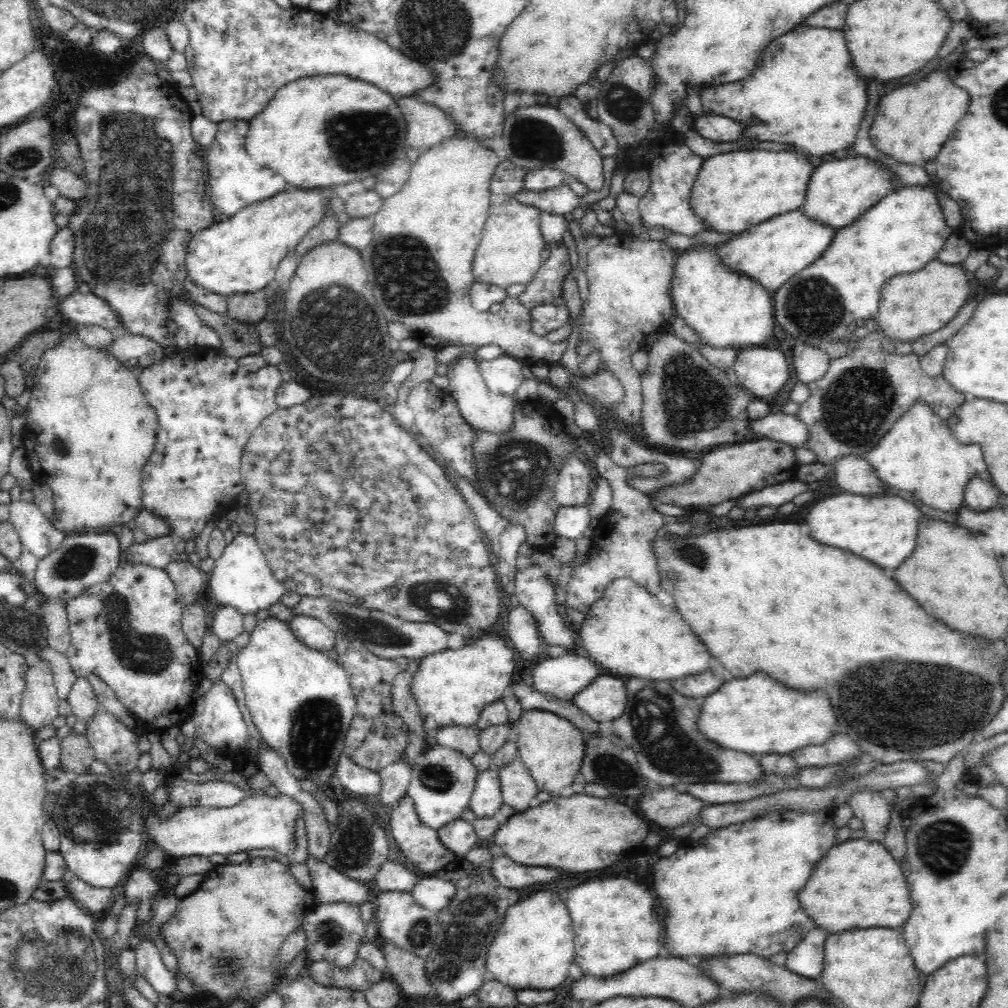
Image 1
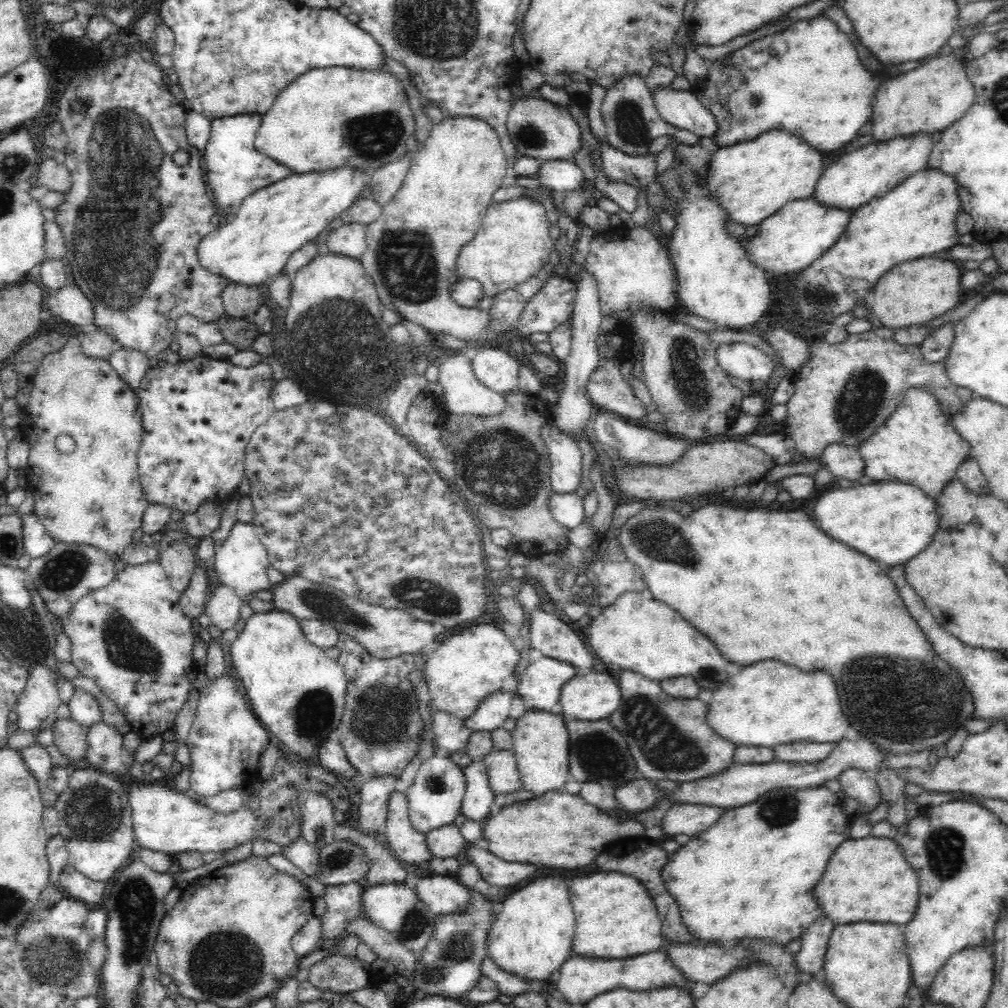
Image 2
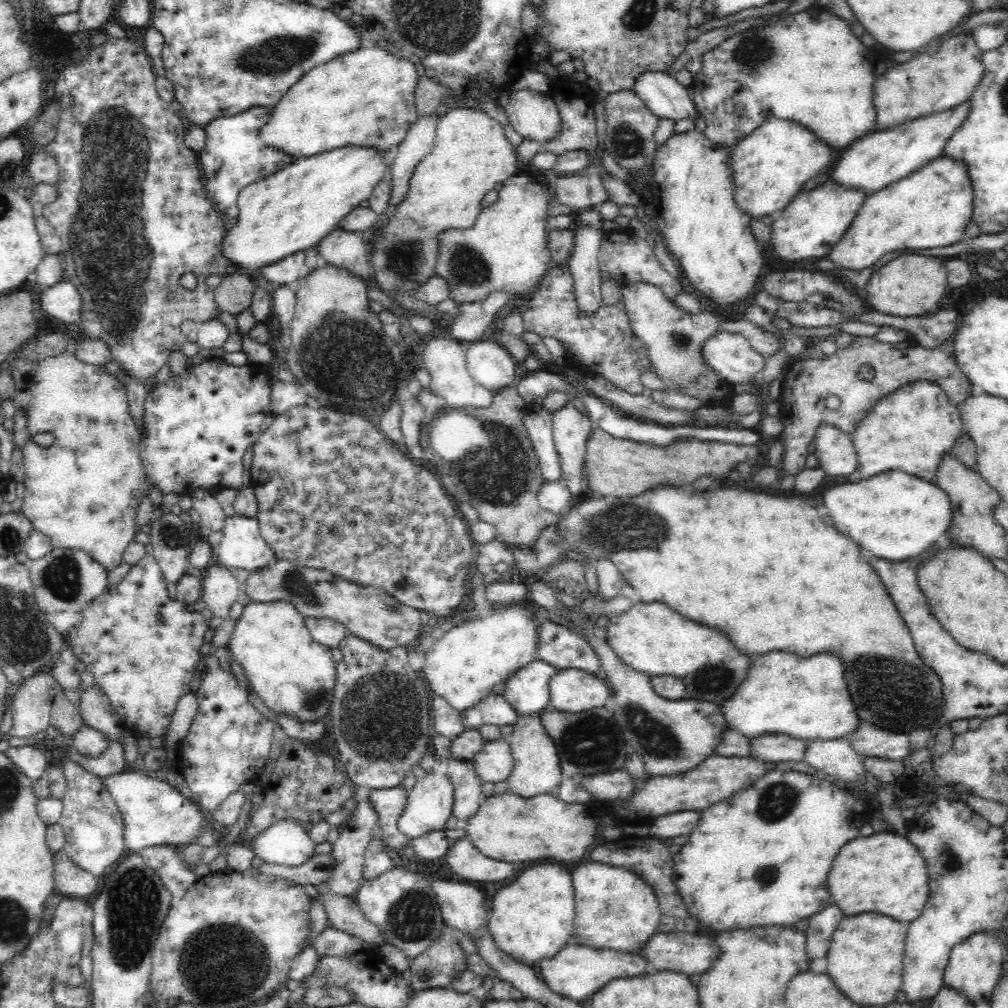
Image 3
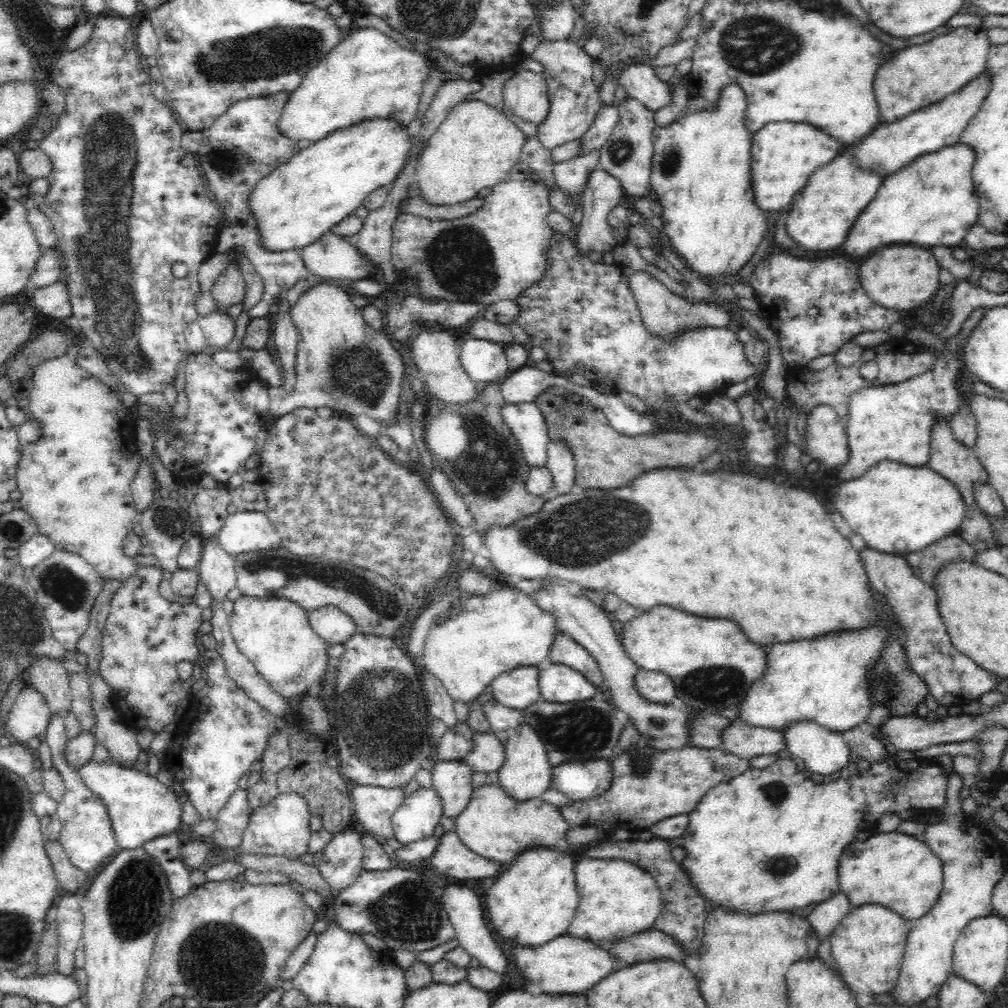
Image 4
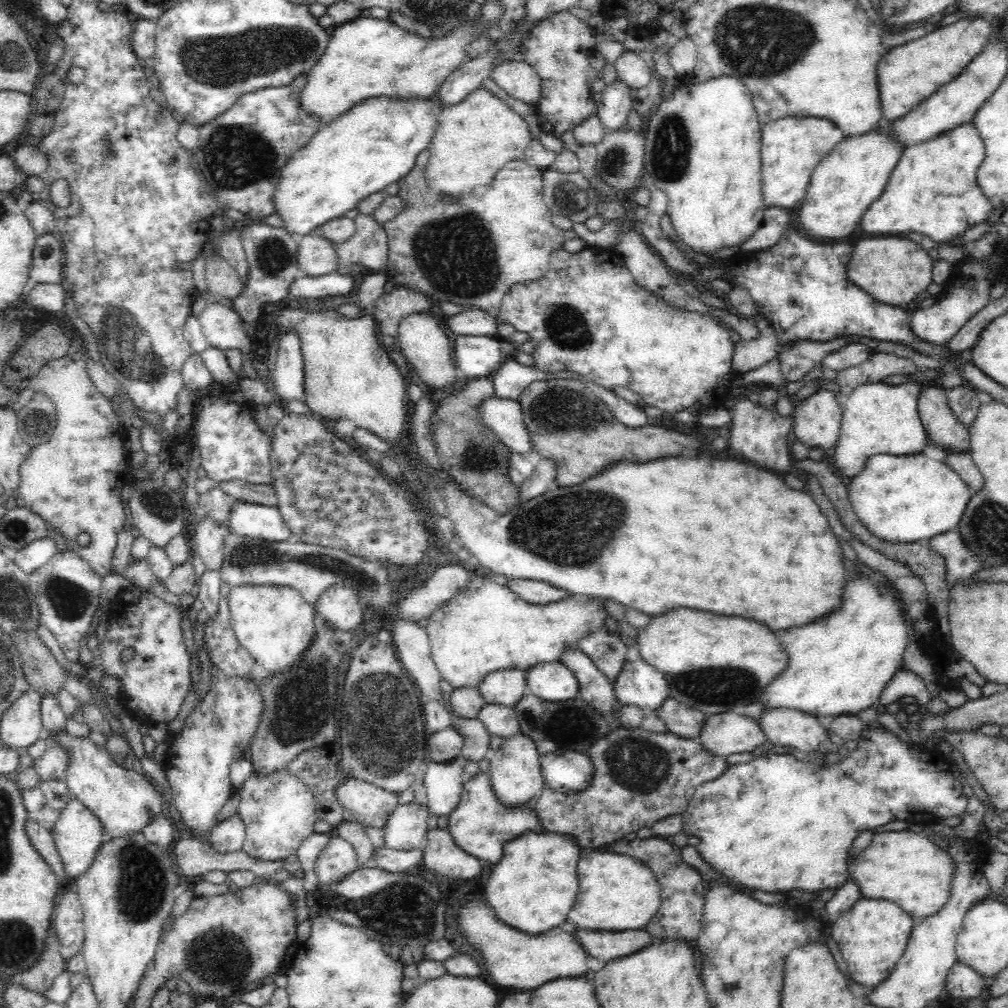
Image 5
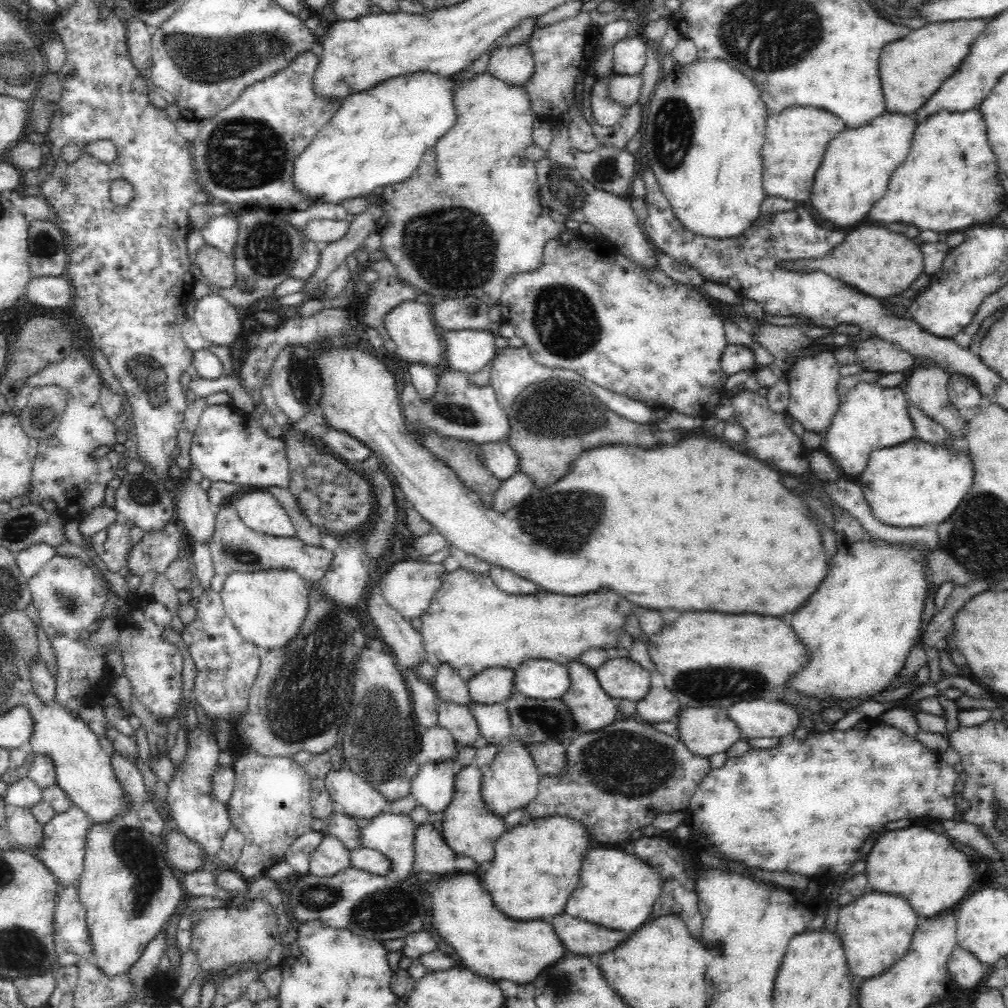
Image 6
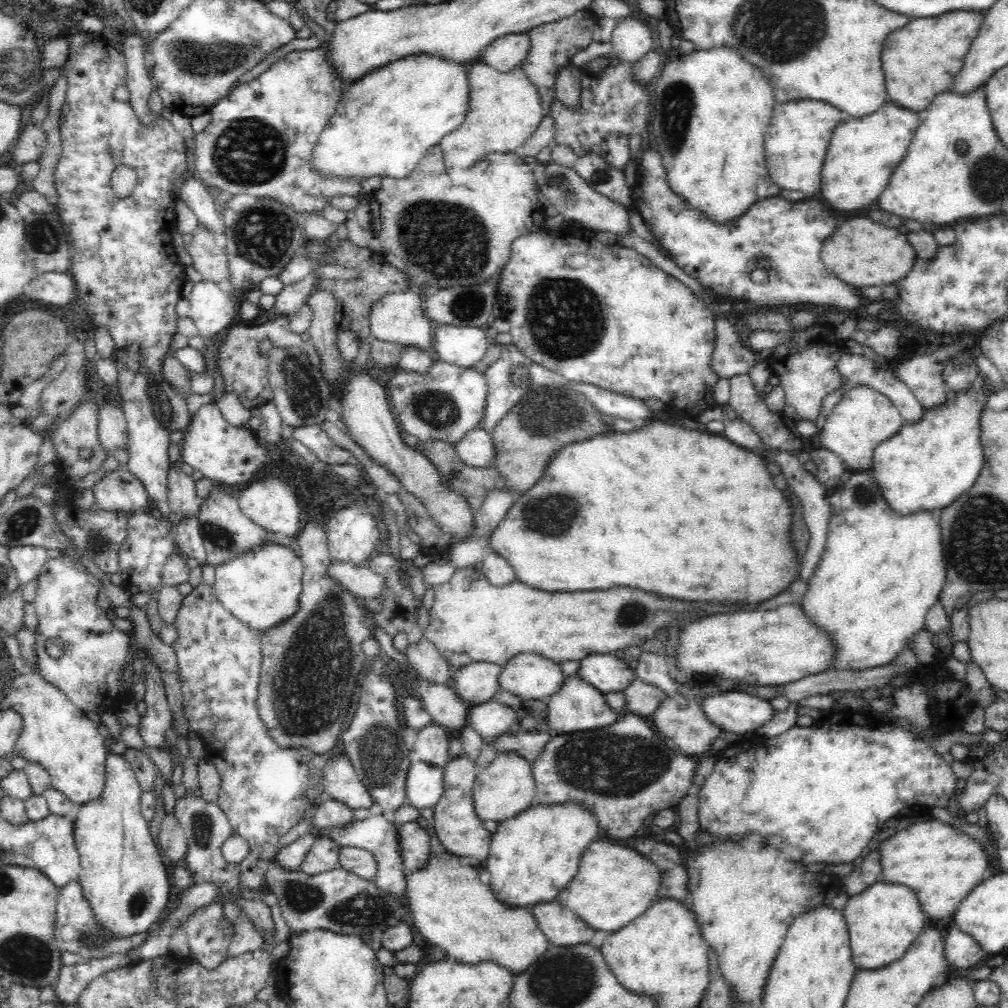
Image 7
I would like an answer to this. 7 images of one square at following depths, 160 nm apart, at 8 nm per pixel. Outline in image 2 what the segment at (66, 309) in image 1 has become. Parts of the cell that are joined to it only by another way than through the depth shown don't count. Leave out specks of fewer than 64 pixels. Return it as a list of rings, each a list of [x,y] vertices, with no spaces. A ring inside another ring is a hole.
[[[62,286],[51,290],[46,298],[46,304],[52,312],[76,326],[92,324],[94,320],[94,309],[90,300],[78,290],[78,286]]]

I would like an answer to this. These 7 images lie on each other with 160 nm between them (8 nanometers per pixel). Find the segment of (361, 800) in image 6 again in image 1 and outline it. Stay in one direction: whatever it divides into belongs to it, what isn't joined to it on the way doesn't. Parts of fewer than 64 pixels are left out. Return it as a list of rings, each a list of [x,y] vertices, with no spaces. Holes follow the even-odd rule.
[[[407,794],[391,809],[389,825],[398,848],[420,870],[432,873],[455,859],[454,853],[438,841],[436,829],[420,823]]]

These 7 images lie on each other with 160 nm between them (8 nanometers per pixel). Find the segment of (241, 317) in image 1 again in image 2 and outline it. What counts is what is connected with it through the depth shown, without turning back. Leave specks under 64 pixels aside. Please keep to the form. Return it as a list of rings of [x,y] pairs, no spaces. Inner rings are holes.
[[[229,281],[226,288],[220,294],[225,314],[235,319],[244,319],[250,312],[258,310],[258,306],[264,303],[264,297],[258,291],[258,286],[246,286]]]

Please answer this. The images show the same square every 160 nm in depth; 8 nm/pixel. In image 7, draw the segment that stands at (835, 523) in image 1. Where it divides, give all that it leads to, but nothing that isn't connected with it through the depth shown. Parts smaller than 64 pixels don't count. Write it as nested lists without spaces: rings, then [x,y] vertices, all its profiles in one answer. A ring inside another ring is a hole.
[[[987,377],[980,388],[954,392],[940,406],[924,408],[918,422],[903,422],[900,430],[876,446],[873,452],[871,475],[880,487],[887,503],[900,514],[920,510],[938,513],[952,504],[958,496],[970,490],[985,467],[980,440],[981,414],[987,396],[994,387]],[[983,396],[983,400],[979,398]]]

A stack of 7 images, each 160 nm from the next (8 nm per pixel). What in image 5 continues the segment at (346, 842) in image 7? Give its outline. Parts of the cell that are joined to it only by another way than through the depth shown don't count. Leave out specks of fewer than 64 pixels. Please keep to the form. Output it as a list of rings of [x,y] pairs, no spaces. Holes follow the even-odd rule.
[[[412,801],[407,805],[398,804],[390,812],[390,817],[383,827],[384,847],[392,850],[414,850],[422,849],[425,844],[426,832],[428,832],[427,819],[429,817],[428,807],[420,806]]]

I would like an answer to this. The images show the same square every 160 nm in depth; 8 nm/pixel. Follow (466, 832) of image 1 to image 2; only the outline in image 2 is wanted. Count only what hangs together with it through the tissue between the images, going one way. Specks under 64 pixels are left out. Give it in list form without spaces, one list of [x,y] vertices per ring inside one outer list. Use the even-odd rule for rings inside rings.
[[[452,823],[424,833],[424,841],[432,856],[436,856],[436,858],[455,857],[460,859],[463,849],[468,844],[458,827]]]

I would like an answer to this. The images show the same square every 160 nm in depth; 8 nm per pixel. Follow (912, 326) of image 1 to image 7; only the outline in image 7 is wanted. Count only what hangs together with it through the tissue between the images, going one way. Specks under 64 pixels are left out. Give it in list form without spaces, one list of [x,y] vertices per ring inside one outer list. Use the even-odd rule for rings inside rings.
[[[850,218],[842,222],[830,238],[822,240],[822,244],[820,258],[824,266],[840,280],[852,282],[852,286],[857,288],[894,284],[910,272],[916,260],[906,235],[871,218]]]

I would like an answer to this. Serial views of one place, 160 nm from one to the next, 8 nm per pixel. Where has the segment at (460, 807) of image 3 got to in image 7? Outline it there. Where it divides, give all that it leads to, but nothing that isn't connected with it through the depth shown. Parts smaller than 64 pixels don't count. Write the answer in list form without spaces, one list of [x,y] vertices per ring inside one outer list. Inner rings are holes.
[[[411,751],[410,764],[406,772],[407,802],[414,808],[434,807],[442,796],[442,767],[422,762],[414,751]]]

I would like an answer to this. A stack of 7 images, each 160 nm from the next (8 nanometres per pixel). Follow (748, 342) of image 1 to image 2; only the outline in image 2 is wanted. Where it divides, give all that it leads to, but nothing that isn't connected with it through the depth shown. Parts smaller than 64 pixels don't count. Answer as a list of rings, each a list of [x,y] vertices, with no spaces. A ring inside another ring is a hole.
[[[676,141],[670,167],[657,174],[657,182],[661,184],[666,196],[663,208],[675,221],[675,226],[669,235],[666,246],[675,268],[677,296],[684,310],[690,310],[692,314],[710,321],[721,330],[744,331],[754,327],[756,322],[760,322],[764,316],[768,315],[768,308],[772,304],[772,296],[770,295],[772,294],[772,286],[770,286],[770,282],[766,282],[765,269],[756,266],[747,257],[743,240],[730,234],[727,229],[730,220],[727,218],[725,210],[706,189],[711,154],[702,147],[699,141],[695,144]],[[682,165],[690,167],[692,173],[696,175],[696,182],[690,189],[681,182],[679,168]]]

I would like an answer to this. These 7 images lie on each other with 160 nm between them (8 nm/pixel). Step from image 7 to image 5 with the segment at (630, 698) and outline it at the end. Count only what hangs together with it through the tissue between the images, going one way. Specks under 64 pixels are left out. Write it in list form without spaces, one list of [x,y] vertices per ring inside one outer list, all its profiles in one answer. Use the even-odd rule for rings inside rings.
[[[666,696],[653,712],[666,725],[667,732],[690,739],[698,739],[707,714],[702,709],[686,706],[670,696]]]

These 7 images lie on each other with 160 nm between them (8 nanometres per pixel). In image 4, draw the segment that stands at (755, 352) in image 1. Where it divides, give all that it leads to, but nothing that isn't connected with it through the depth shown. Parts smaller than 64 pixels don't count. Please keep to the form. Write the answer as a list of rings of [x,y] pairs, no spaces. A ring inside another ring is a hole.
[[[555,232],[552,235],[549,257],[547,274],[514,298],[518,303],[518,316],[514,322],[530,337],[540,339],[540,346],[547,353],[546,360],[551,364],[554,374],[572,376],[581,373],[592,384],[608,384],[618,392],[625,390],[638,396],[647,406],[658,408],[663,413],[677,414],[677,403],[687,402],[700,393],[721,393],[730,385],[744,382],[754,372],[761,372],[760,366],[756,367],[746,361],[744,343],[738,341],[737,334],[728,327],[685,328],[672,339],[662,339],[650,333],[642,322],[640,309],[630,290],[629,270],[616,261],[606,264],[580,254],[570,234]]]

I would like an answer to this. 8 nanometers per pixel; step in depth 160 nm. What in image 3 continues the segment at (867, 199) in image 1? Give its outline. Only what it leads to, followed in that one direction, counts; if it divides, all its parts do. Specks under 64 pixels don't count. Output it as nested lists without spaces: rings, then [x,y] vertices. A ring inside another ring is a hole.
[[[971,98],[954,108],[905,121],[894,129],[879,131],[876,128],[876,132],[860,137],[841,152],[830,170],[831,178],[846,188],[862,190],[867,196],[883,190],[890,182],[896,182],[940,157],[950,136],[966,122],[970,109]]]

